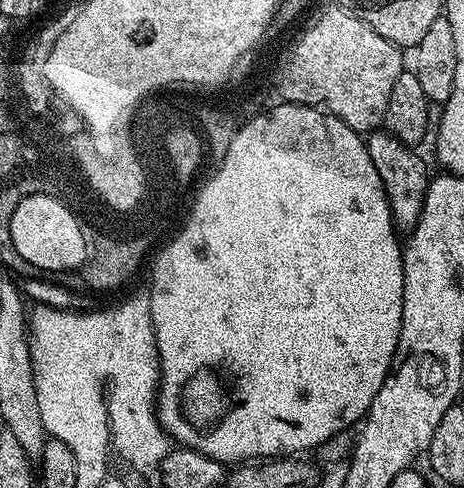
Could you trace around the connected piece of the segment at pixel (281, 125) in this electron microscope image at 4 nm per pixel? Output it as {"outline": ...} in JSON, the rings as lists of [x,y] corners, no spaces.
{"outline":[[[287,101],[281,105],[272,107],[267,114],[256,115],[251,122],[250,119],[243,121],[239,129],[233,131],[231,138],[234,139],[227,144],[218,171],[199,188],[190,219],[159,252],[150,274],[148,293],[160,371],[156,399],[158,422],[178,446],[186,446],[223,464],[298,456],[301,450],[313,451],[344,427],[353,427],[353,422],[361,423],[376,392],[380,392],[380,384],[384,384],[388,376],[400,340],[404,304],[403,247],[400,238],[398,242],[384,184],[380,184],[380,172],[376,172],[372,156],[368,156],[363,135],[313,106],[298,106]]]}

